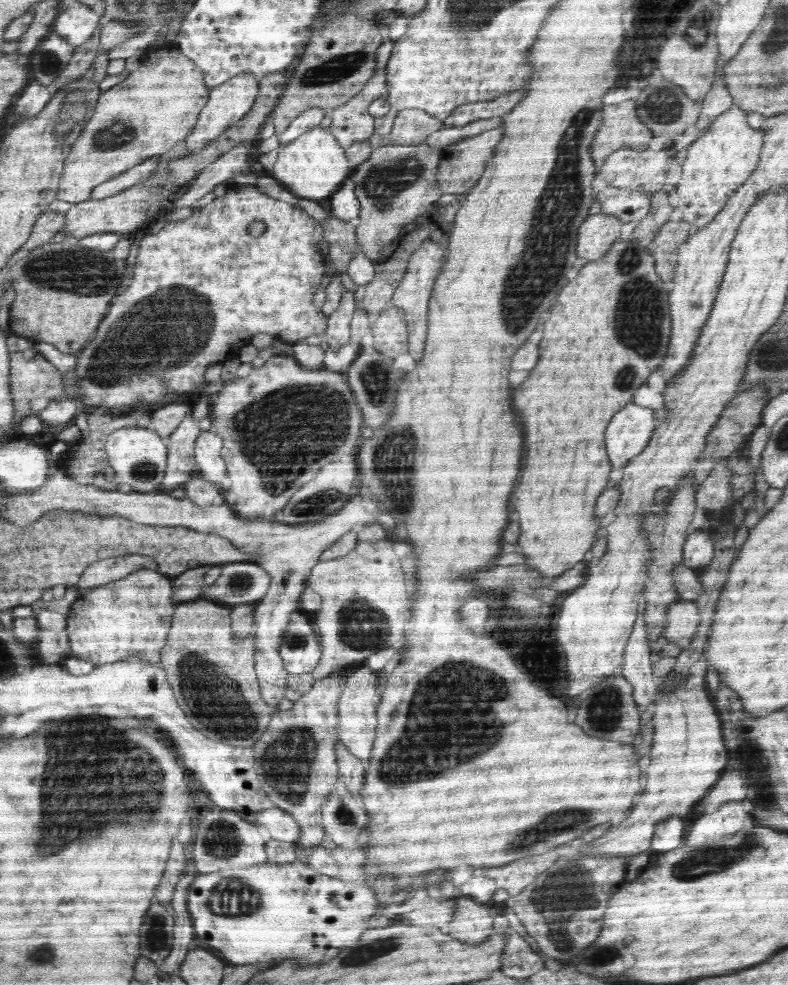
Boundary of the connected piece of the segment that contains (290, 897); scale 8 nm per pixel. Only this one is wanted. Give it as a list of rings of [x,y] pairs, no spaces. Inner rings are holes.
[[[292,862],[292,864],[256,864],[250,868],[240,870],[220,870],[214,874],[208,874],[208,884],[220,884],[226,878],[238,878],[244,880],[248,886],[254,886],[260,894],[260,908],[256,914],[250,916],[216,916],[216,914],[202,914],[202,874],[192,882],[188,888],[187,906],[191,916],[195,936],[200,940],[200,948],[212,948],[212,950],[238,950],[244,954],[215,954],[220,960],[228,960],[230,965],[268,963],[270,960],[278,961],[284,958],[288,961],[296,961],[302,969],[324,965],[331,959],[338,957],[338,952],[352,946],[360,934],[370,928],[370,918],[378,908],[378,902],[370,896],[370,890],[364,881],[342,882],[338,877],[322,876],[316,874],[308,864]]]

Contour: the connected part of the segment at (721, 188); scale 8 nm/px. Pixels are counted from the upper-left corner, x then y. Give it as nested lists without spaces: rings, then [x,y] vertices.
[[[730,108],[724,114],[720,114],[706,130],[704,136],[700,136],[698,140],[688,148],[688,156],[686,162],[682,166],[682,175],[679,183],[676,185],[676,194],[678,194],[678,208],[682,210],[682,218],[690,223],[694,229],[701,229],[712,218],[724,208],[726,198],[732,190],[736,190],[736,186],[740,186],[748,174],[756,168],[758,160],[760,160],[760,150],[762,150],[762,132],[750,128],[750,124],[746,122],[746,112]]]

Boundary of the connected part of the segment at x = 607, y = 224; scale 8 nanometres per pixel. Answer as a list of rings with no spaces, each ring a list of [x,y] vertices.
[[[597,213],[588,216],[578,230],[576,252],[587,262],[598,260],[606,254],[610,245],[620,239],[622,223],[614,216]]]

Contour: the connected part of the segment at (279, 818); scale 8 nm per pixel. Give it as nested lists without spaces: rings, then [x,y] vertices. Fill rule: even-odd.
[[[272,807],[268,810],[246,814],[244,820],[250,824],[258,824],[258,826],[268,828],[267,832],[276,841],[298,842],[300,826],[296,824],[296,820],[288,812],[284,812],[280,808]]]

